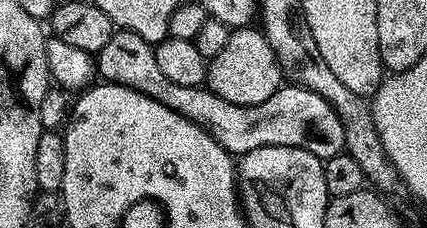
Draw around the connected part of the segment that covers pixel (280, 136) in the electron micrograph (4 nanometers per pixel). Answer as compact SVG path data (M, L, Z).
M129 30L115 31L114 36L108 38L108 46L96 54L96 72L105 83L128 86L199 124L235 158L264 146L292 146L308 150L325 162L346 147L345 128L336 110L320 94L290 82L278 88L276 94L265 102L256 106L240 106L220 98L206 86L176 86L176 82L168 82L160 71L154 45Z

